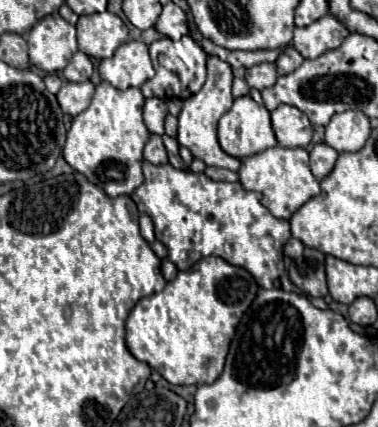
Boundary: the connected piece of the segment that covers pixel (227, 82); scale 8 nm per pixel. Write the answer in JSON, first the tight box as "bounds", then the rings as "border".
{"bounds":[176,54,240,170],"border":[[[208,54],[208,78],[206,84],[202,86],[202,90],[198,94],[192,94],[190,98],[184,100],[184,106],[178,114],[178,134],[176,140],[180,146],[188,148],[192,152],[194,158],[202,160],[206,166],[218,166],[218,168],[228,168],[228,170],[238,170],[240,160],[232,158],[228,154],[222,152],[222,148],[218,146],[218,138],[216,138],[216,122],[220,120],[220,116],[232,106],[232,68],[228,62],[220,60],[218,56]]]}

